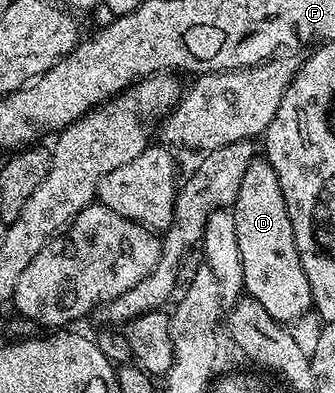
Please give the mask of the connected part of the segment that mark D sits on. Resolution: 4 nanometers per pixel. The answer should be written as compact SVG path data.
M253 158L242 176L242 189L238 189L236 205L231 212L237 230L245 292L257 299L262 309L279 323L288 325L309 314L313 310L310 281L302 269L282 185L278 185L278 177L267 158Z

